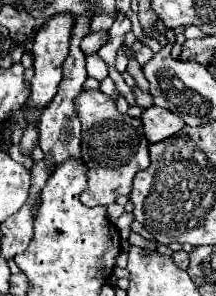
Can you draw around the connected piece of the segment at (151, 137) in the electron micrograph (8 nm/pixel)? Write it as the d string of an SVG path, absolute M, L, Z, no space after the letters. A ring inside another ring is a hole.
M150 106L142 114L142 128L144 128L148 142L162 142L162 140L178 134L184 128L184 122L182 122L182 118L174 116L166 108Z

